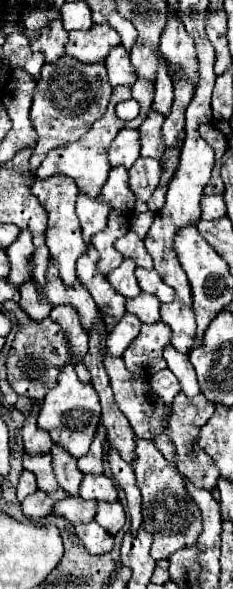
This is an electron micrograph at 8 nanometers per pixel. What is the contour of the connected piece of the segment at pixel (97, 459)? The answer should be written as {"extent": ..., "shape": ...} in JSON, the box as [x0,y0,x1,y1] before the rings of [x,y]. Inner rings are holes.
{"extent":[77,435,105,475],"shape":[[[95,435],[89,453],[77,459],[77,467],[81,473],[93,473],[93,475],[103,473],[103,443],[105,439],[101,435]]]}

